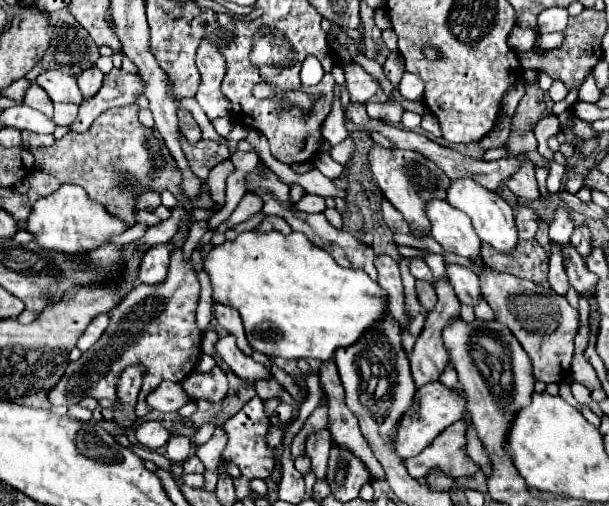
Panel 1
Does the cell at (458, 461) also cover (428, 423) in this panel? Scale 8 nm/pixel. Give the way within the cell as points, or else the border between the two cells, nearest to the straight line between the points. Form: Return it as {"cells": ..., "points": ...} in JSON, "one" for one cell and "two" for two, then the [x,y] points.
{"cells":"two","points":[[403,459],[417,456],[426,446],[429,446],[429,443],[433,442],[433,439],[440,432],[443,432],[454,422],[463,420]]}

